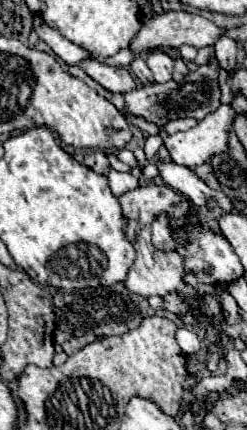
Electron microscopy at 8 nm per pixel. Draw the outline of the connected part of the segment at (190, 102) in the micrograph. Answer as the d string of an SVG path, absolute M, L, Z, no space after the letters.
M207 63L207 65L201 65L197 69L197 79L195 79L195 73L189 73L183 83L169 81L169 83L163 83L163 85L151 83L151 85L137 87L137 89L123 95L125 105L121 109L121 115L127 121L131 121L133 117L143 117L145 121L157 125L159 129L167 121L173 121L173 119L179 119L179 117L193 117L197 121L203 121L203 117L207 117L207 113L213 113L219 107L221 93L219 93L219 87L217 87L217 77L219 77L219 69Z

